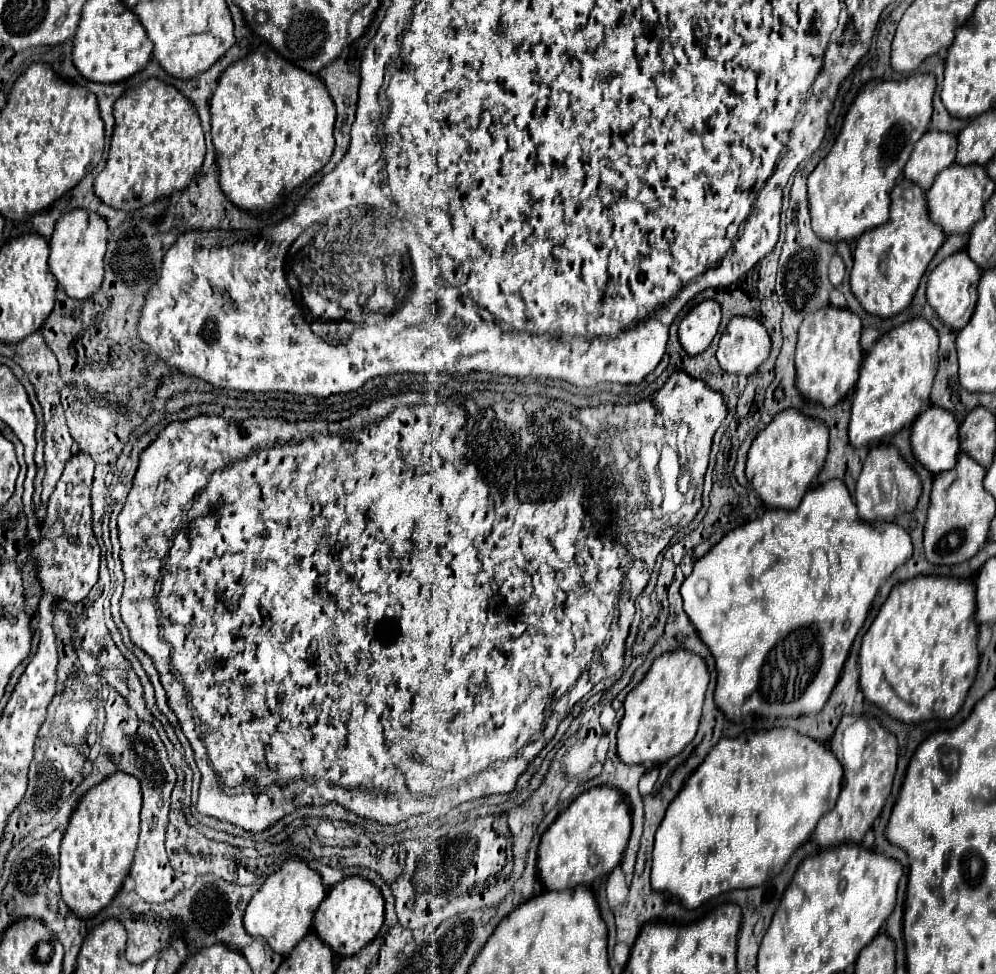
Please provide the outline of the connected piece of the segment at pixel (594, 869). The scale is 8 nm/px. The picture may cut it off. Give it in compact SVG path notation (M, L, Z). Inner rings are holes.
M592 787L576 797L544 831L538 849L538 877L548 891L590 885L620 865L630 839L632 819L624 797L612 787Z

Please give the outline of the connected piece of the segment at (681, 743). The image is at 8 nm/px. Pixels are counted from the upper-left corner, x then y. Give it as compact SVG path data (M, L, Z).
M684 649L660 655L646 677L624 699L624 717L618 727L618 757L624 763L662 765L678 755L692 739L700 723L700 711L710 675L704 659Z

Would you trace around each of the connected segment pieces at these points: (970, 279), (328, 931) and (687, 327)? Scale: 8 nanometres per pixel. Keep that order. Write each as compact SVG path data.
M958 251L950 257L946 257L930 275L928 275L928 287L926 287L926 299L930 307L938 313L938 317L952 327L954 331L960 331L972 317L976 301L978 301L978 281L980 281L980 269L970 261L966 251Z
M346 877L330 889L314 913L314 929L336 955L350 957L368 945L384 923L384 899L376 885L362 877Z
M714 299L696 305L680 323L678 339L690 355L700 355L712 343L720 325L720 305Z

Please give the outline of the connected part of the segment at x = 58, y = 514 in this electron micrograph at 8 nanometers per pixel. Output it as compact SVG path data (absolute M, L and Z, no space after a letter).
M76 453L66 463L66 473L60 477L44 517L44 535L40 541L42 563L40 569L48 581L42 587L50 599L56 601L82 601L98 581L100 547L92 533L92 511L90 511L90 489L95 463L88 453Z

